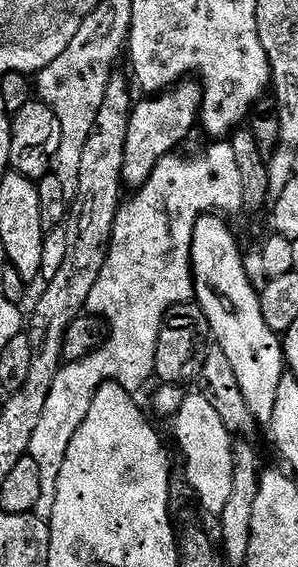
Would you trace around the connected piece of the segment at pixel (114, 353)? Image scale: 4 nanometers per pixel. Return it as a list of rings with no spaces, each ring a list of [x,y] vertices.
[[[215,140],[210,144],[212,146],[196,158],[172,156],[161,160],[161,164],[153,168],[153,176],[149,176],[147,183],[134,191],[135,198],[128,197],[120,205],[105,268],[97,284],[93,284],[93,292],[89,292],[87,301],[87,310],[106,323],[109,333],[99,349],[79,362],[64,363],[60,367],[45,402],[44,415],[30,440],[28,457],[36,461],[41,473],[41,497],[34,510],[39,519],[49,522],[53,516],[54,505],[57,504],[57,478],[65,462],[65,453],[80,424],[89,414],[89,407],[99,388],[107,382],[117,382],[135,394],[147,381],[155,378],[155,353],[163,318],[175,306],[190,302],[195,297],[195,279],[191,277],[191,245],[197,220],[204,214],[223,212],[219,210],[244,209],[241,172],[237,169],[237,156],[230,141]]]

